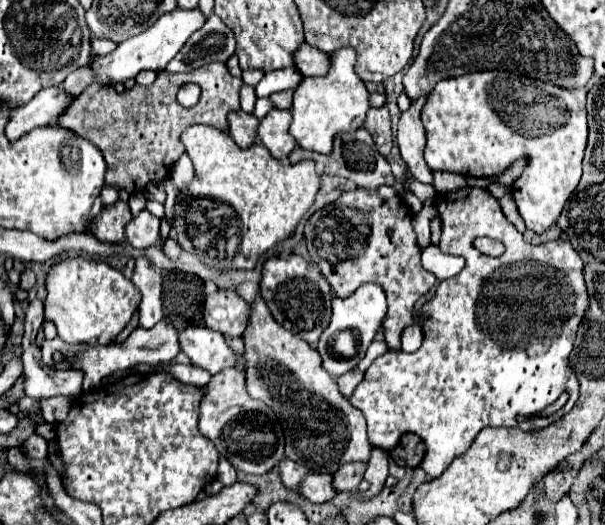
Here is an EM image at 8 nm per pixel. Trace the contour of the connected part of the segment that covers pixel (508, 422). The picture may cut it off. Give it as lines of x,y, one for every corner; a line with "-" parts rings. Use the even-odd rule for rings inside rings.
476,186
438,194
436,208
442,220
440,250
462,256
466,264
460,274
442,280
432,300
422,306
428,320
422,326
424,342
420,350
414,354
388,350
376,358
350,398
368,420
372,446
392,450
402,434
418,434
426,442
424,472
430,478
438,478
454,458
462,456
486,426
538,430
550,424
548,418
540,416
542,410
558,400
564,390
574,394
574,382
578,380
568,366
568,358
578,326
588,310
584,262
568,240
558,238
538,246
524,242
522,234
502,214
498,200
488,190
-
478,236
500,238
506,252
500,258
480,254
472,246
472,240

